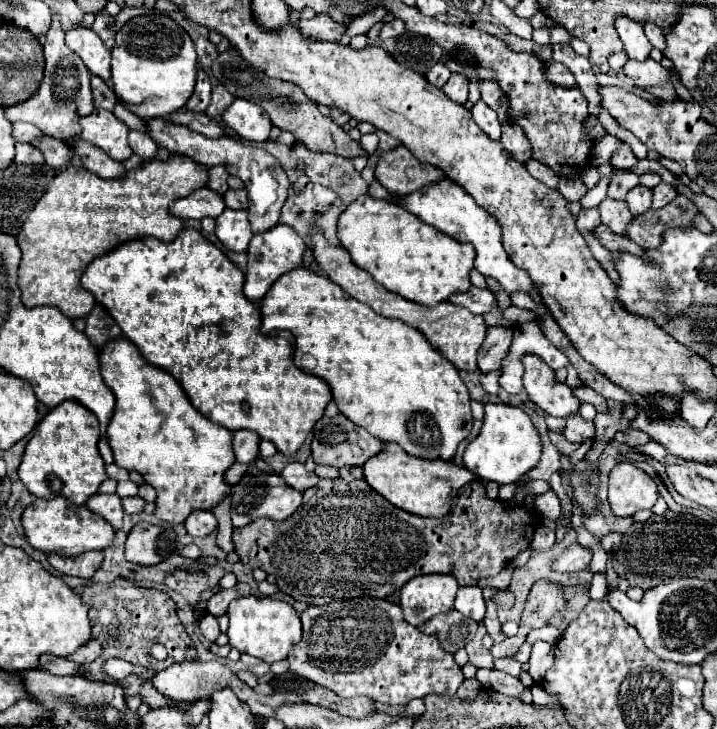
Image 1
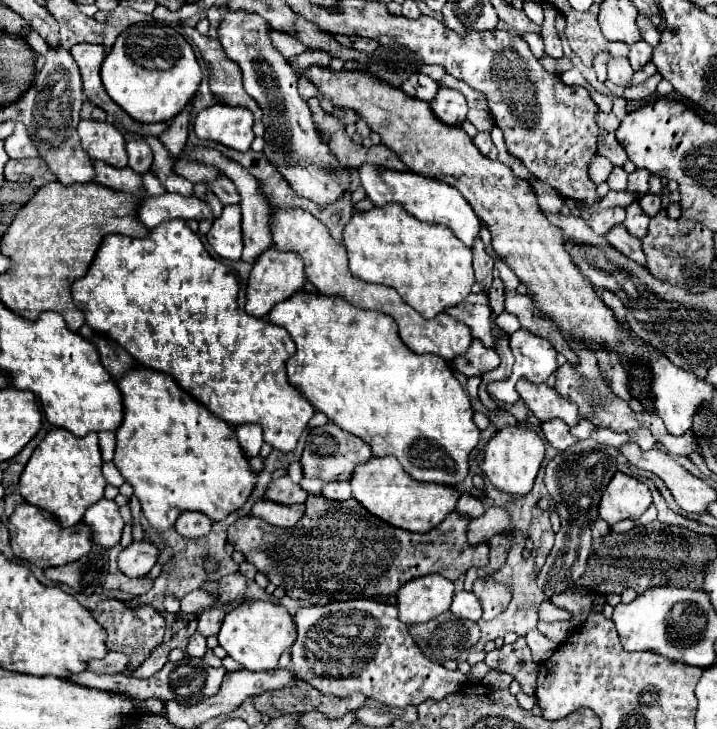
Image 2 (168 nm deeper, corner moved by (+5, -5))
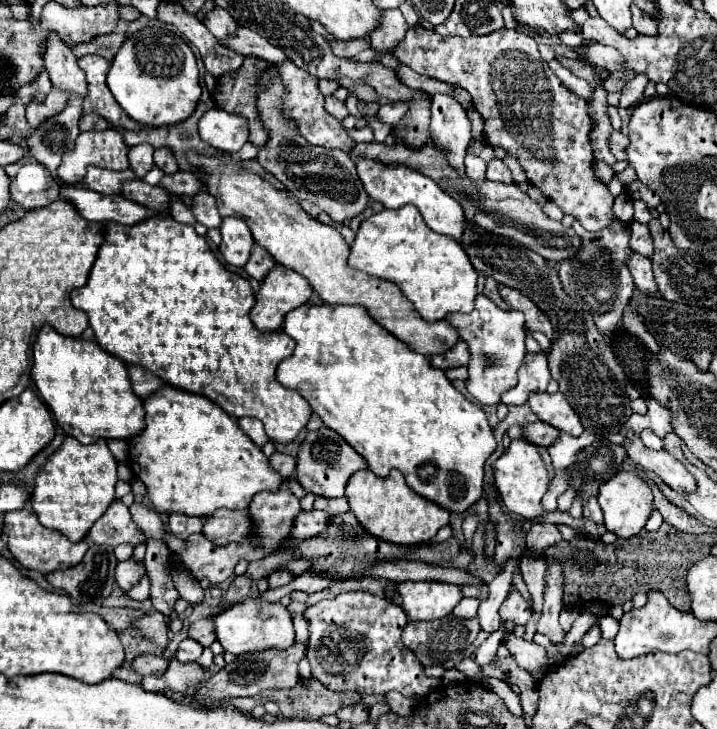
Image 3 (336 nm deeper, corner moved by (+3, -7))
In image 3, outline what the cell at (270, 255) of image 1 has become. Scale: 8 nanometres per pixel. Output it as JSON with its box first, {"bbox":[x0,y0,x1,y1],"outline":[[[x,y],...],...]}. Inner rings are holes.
{"bbox":[251,264,313,332],"outline":[[[277,264],[269,272],[269,276],[263,280],[261,290],[255,296],[257,302],[255,302],[253,310],[251,310],[251,320],[257,326],[257,330],[261,330],[261,332],[277,332],[277,330],[283,328],[287,312],[291,312],[291,310],[307,304],[307,300],[309,300],[311,294],[313,294],[311,284],[299,272],[293,272],[291,268],[285,268],[285,266]]]}

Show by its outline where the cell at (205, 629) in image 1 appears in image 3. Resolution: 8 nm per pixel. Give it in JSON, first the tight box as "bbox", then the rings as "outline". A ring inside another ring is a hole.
{"bbox":[175,638,203,662],"outline":[[[185,638],[185,640],[179,642],[175,656],[177,656],[179,662],[195,662],[201,656],[201,652],[203,652],[203,646],[199,646],[191,638]]]}

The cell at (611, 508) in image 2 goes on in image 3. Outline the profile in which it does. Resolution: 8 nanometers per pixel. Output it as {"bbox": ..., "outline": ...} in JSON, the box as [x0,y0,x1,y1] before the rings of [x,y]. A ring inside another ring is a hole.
{"bbox":[597,472,653,538],"outline":[[[617,472],[613,478],[609,478],[609,482],[601,484],[597,498],[605,516],[605,528],[619,538],[631,538],[639,530],[643,530],[653,510],[653,492],[635,472]]]}

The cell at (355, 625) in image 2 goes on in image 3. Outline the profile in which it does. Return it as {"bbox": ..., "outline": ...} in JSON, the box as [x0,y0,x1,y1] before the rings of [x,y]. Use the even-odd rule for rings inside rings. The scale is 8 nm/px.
{"bbox":[305,590,441,696],"outline":[[[365,590],[341,592],[333,600],[321,600],[319,604],[309,606],[305,610],[305,616],[309,620],[311,630],[307,660],[311,664],[313,678],[319,680],[325,688],[335,692],[353,690],[359,694],[387,694],[391,690],[397,690],[405,696],[425,696],[429,690],[441,684],[439,678],[425,676],[423,666],[419,664],[415,654],[403,646],[401,632],[407,624],[407,614],[401,610],[401,606],[393,604],[391,600]]]}

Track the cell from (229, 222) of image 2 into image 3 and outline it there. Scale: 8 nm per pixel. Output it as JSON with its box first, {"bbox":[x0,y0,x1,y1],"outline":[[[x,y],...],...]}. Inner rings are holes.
{"bbox":[219,218,255,266],"outline":[[[223,218],[221,224],[221,236],[223,242],[219,246],[219,252],[223,254],[223,258],[233,264],[233,266],[245,266],[245,262],[249,260],[249,252],[251,246],[255,244],[245,220],[241,218]]]}

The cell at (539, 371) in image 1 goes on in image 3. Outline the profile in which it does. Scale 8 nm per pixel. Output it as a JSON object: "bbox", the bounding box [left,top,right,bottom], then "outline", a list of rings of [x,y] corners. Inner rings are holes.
{"bbox":[529,392,583,436],"outline":[[[547,392],[531,394],[529,406],[541,422],[547,422],[549,426],[557,428],[559,432],[567,432],[573,436],[579,436],[583,432],[581,420],[577,418],[575,410],[569,406],[567,398],[561,392],[557,392],[557,394],[547,394]]]}

